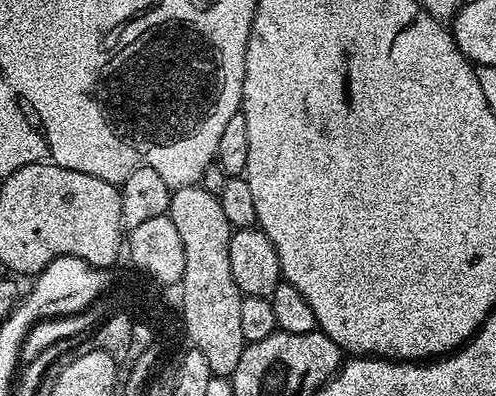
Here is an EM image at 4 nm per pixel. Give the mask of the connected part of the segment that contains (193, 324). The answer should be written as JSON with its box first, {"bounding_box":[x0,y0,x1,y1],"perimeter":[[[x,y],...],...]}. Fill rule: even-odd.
{"bounding_box":[168,185,245,377],"perimeter":[[[200,185],[178,187],[173,191],[168,217],[175,221],[175,230],[183,240],[183,277],[181,295],[183,297],[183,313],[181,319],[185,323],[184,334],[189,337],[192,350],[203,353],[207,360],[210,376],[231,377],[235,373],[235,365],[239,365],[239,357],[245,348],[245,338],[239,329],[239,305],[241,290],[235,285],[235,277],[231,277],[231,249],[229,242],[234,233],[227,216],[223,213],[223,205],[219,205],[217,197],[207,193]]]}

